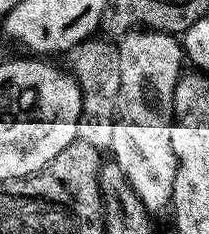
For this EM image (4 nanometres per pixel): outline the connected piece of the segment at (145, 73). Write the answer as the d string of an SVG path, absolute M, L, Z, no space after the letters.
M131 30L121 37L116 45L120 56L120 90L109 151L114 155L113 163L120 166L136 198L140 198L147 212L157 214L171 207L170 199L176 182L174 172L178 168L178 159L176 154L172 154L170 128L174 124L176 82L184 71L184 53L177 35L153 30Z

